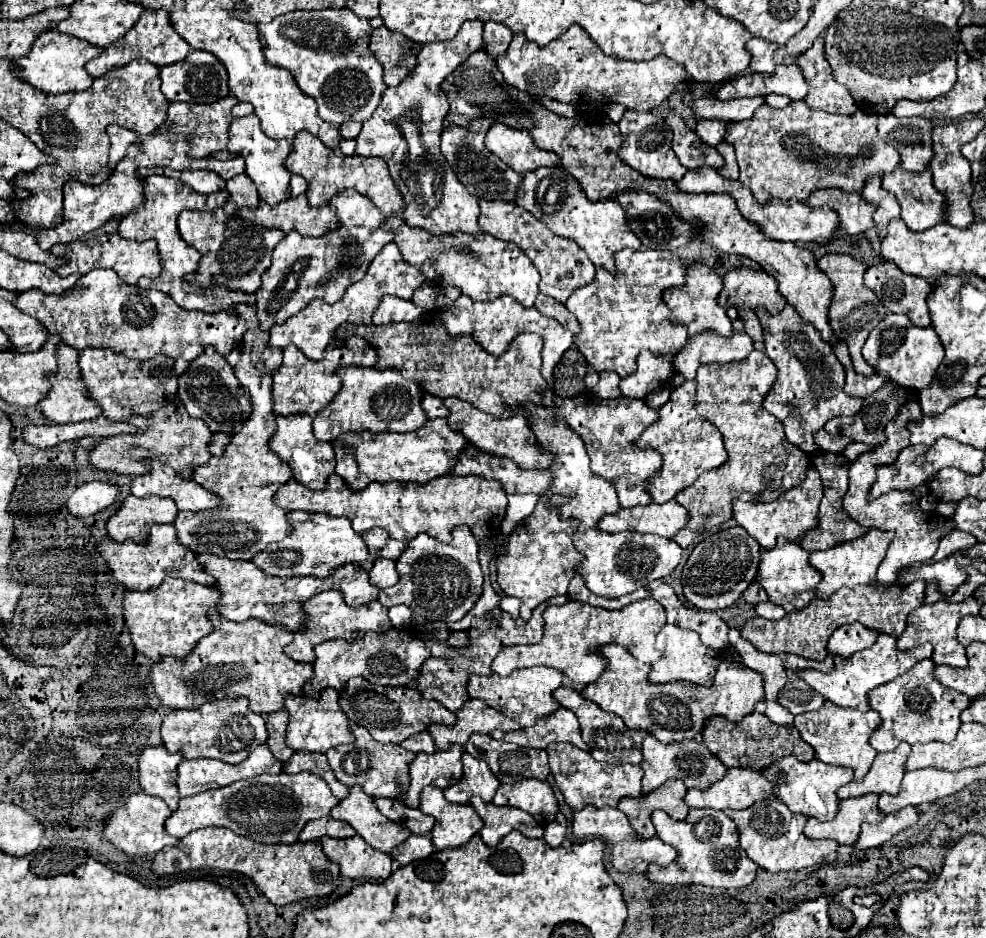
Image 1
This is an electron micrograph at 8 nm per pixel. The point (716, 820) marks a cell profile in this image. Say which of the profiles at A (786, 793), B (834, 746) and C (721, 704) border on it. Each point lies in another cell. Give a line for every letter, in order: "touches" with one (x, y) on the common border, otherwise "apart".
A: apart
B: apart
C: apart

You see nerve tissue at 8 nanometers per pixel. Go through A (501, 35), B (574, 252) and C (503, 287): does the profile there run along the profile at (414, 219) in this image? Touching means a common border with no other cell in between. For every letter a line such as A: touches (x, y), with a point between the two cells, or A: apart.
A: touches (483, 36)
B: touches (478, 215)
C: touches (441, 234)

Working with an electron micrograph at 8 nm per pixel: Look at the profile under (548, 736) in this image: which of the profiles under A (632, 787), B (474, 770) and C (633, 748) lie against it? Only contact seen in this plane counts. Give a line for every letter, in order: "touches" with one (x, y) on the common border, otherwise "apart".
A: touches (569, 743)
B: apart
C: touches (578, 724)

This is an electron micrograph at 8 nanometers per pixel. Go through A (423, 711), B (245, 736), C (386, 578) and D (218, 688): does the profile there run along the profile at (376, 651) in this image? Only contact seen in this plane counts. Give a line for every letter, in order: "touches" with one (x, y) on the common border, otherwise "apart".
A: touches (375, 683)
B: apart
C: apart
D: touches (307, 678)

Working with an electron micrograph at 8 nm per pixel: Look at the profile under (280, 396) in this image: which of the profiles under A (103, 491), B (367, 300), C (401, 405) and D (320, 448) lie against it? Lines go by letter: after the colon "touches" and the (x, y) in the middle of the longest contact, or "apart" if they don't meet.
A: apart
B: touches (305, 355)
C: touches (340, 382)
D: touches (295, 414)

